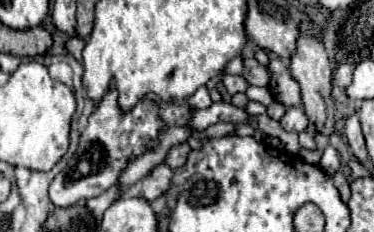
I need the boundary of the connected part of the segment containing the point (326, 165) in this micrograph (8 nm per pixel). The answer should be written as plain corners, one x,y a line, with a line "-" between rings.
327,146
325,150
323,150
323,156
321,156
321,168
329,174
329,176
333,176
337,170
339,170
339,152
333,148
333,146

